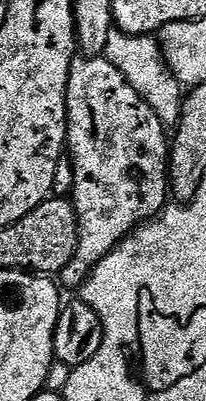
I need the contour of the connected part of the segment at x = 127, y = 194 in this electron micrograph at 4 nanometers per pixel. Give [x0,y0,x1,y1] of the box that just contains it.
[60,55,172,290]

